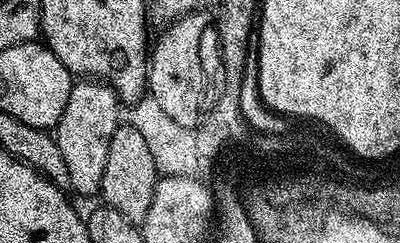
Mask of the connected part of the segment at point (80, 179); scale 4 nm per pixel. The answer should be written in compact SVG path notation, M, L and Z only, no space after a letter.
M76 81L70 89L70 101L56 122L54 138L66 163L68 187L80 195L99 196L102 173L106 173L106 153L110 153L110 137L121 126L120 103L115 91L103 81Z

